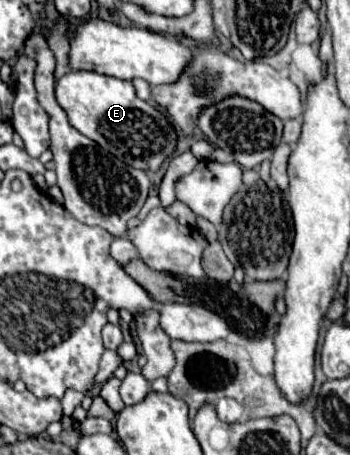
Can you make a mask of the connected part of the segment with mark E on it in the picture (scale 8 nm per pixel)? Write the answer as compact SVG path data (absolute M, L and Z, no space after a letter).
M85 70L67 72L55 84L55 98L75 130L133 168L159 170L163 160L175 150L177 136L173 126L157 108L139 100L133 84L127 80Z

